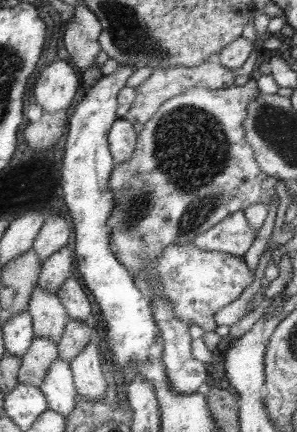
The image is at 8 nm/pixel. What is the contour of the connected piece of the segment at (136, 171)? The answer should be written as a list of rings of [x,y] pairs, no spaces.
[[[233,85],[219,90],[194,87],[168,99],[138,134],[133,158],[117,164],[109,182],[116,200],[116,207],[108,219],[108,226],[112,227],[112,244],[119,253],[120,262],[133,274],[144,293],[153,299],[151,304],[156,323],[160,324],[164,343],[162,360],[168,373],[169,387],[181,395],[193,395],[203,390],[209,373],[206,365],[193,356],[190,324],[183,323],[176,317],[176,312],[172,311],[172,303],[162,297],[163,287],[160,287],[160,281],[150,275],[144,265],[156,260],[167,246],[195,241],[204,231],[236,211],[244,210],[255,203],[268,205],[270,197],[275,193],[277,181],[259,168],[254,149],[245,139],[242,124],[248,114],[247,106],[258,95],[259,88],[254,88],[252,92],[251,86]]]

